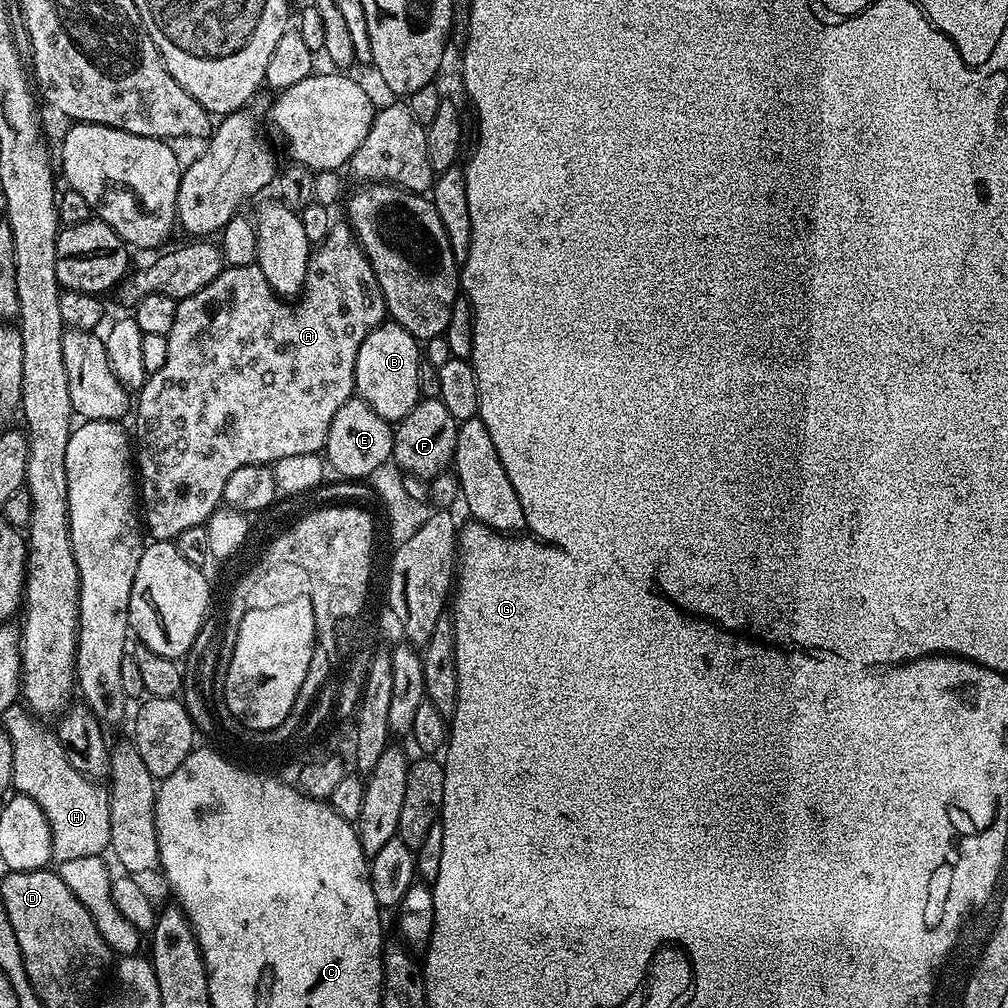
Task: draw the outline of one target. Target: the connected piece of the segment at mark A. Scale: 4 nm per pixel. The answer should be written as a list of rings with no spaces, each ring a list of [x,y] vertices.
[[[333,223],[324,241],[311,249],[306,270],[304,291],[300,293],[296,304],[285,302],[276,295],[275,290],[268,286],[266,274],[258,265],[225,267],[224,271],[214,278],[198,294],[190,294],[185,300],[179,301],[174,314],[174,326],[168,331],[166,346],[166,362],[160,370],[149,375],[143,388],[139,389],[140,401],[135,401],[136,434],[134,440],[138,445],[138,500],[142,505],[142,520],[151,539],[173,541],[176,536],[199,524],[207,525],[208,520],[221,507],[226,478],[234,474],[234,470],[242,470],[242,466],[255,464],[275,465],[282,458],[295,456],[315,456],[324,452],[326,438],[330,434],[330,422],[334,422],[334,414],[338,414],[338,406],[342,402],[353,399],[356,379],[354,366],[358,362],[358,346],[366,342],[371,332],[385,323],[386,309],[384,295],[379,288],[378,278],[371,268],[367,255],[360,249],[355,233],[347,223]]]

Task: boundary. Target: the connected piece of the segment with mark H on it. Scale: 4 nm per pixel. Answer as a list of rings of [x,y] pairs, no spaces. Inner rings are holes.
[[[19,703],[11,704],[2,713],[2,720],[2,731],[14,746],[12,788],[21,796],[34,798],[34,802],[42,806],[42,814],[46,814],[52,835],[52,860],[61,862],[100,856],[110,844],[109,793],[103,787],[100,789],[97,781],[74,770],[64,756],[60,741],[49,729],[47,732],[42,725],[35,724],[40,722],[33,719]]]

